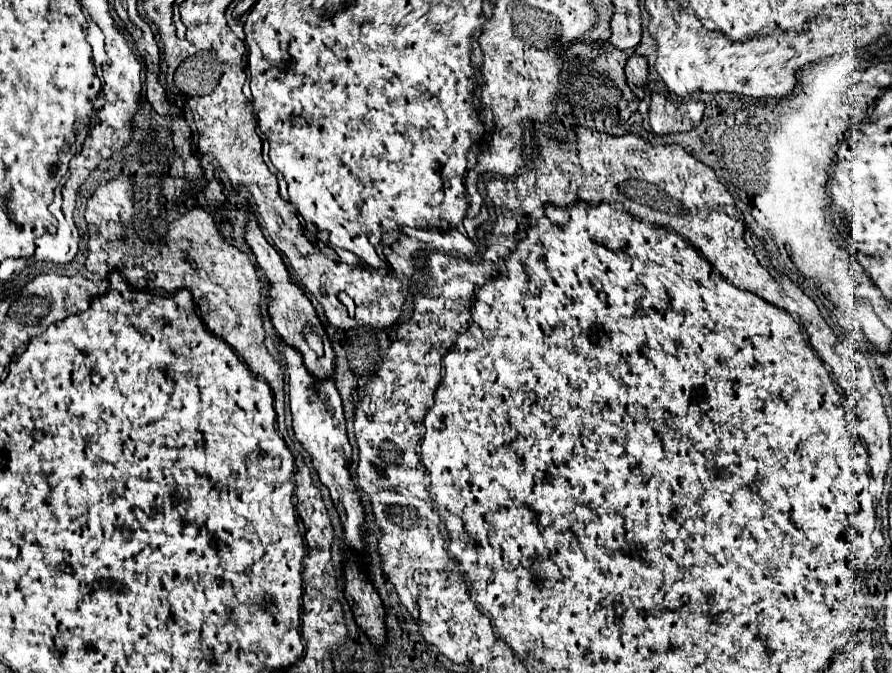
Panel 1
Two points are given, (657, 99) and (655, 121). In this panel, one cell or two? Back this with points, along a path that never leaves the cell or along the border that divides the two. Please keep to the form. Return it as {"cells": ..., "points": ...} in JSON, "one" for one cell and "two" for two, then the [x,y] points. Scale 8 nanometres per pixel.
{"cells":"one","points":[[660,110]]}

